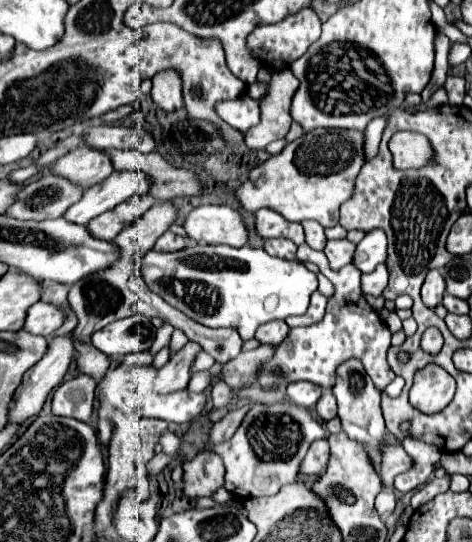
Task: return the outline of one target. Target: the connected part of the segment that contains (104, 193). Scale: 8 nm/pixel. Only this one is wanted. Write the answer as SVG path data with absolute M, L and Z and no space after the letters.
M114 172L106 182L88 188L82 198L72 204L64 218L74 224L86 224L98 214L118 206L120 202L132 198L134 194L146 194L150 180L138 172Z

